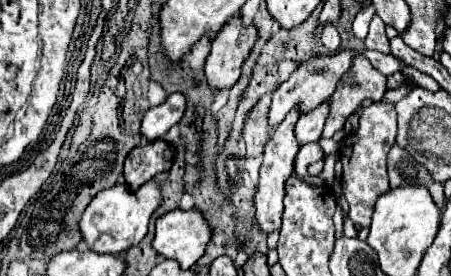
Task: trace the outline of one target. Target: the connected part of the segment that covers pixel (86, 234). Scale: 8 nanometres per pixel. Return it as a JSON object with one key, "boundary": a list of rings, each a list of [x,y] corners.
{"boundary":[[[153,181],[145,183],[137,191],[129,191],[125,185],[103,189],[101,193],[97,193],[97,197],[93,197],[93,201],[83,211],[79,223],[81,237],[87,243],[87,247],[95,253],[111,253],[111,255],[123,253],[129,247],[137,245],[147,235],[149,217],[159,207],[159,203],[161,203],[159,187]]]}

